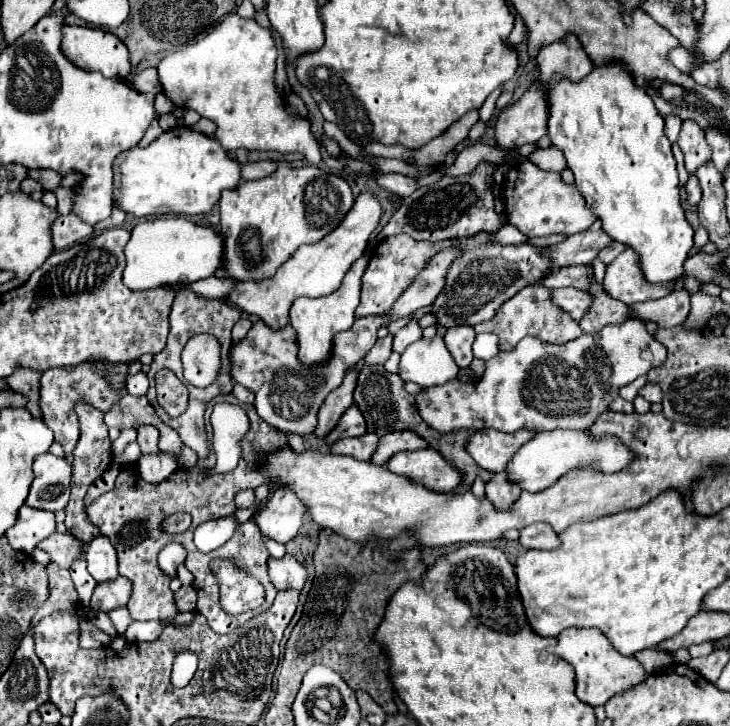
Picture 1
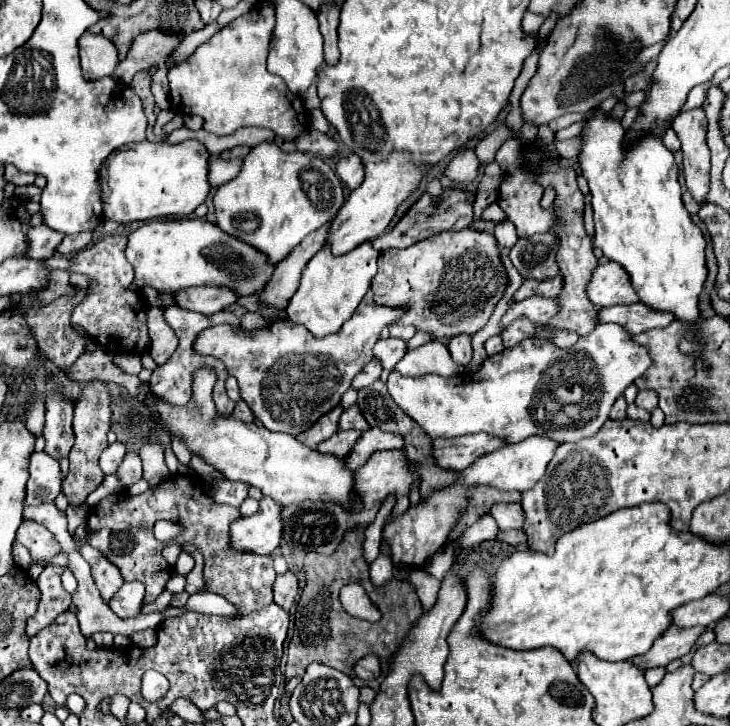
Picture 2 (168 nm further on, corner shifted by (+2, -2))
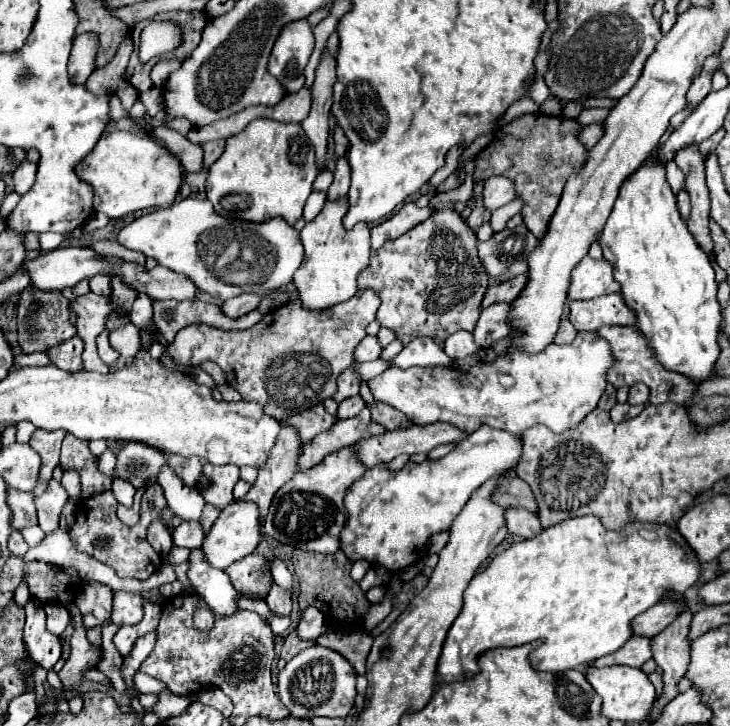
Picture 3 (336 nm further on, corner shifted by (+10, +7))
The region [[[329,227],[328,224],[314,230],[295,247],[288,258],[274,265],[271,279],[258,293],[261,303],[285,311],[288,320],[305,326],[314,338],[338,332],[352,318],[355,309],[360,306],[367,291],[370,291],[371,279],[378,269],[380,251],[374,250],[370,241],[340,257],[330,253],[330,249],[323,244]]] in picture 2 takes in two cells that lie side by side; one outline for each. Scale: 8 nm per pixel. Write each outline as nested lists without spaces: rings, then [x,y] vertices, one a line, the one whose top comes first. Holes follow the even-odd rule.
[[[323,225],[321,229],[314,230],[289,254],[288,258],[274,265],[271,279],[267,281],[262,292],[258,293],[260,302],[270,307],[284,311],[289,299],[299,287],[303,270],[307,267],[309,260],[321,250],[323,240],[328,235],[330,225]]]
[[[370,241],[340,257],[330,253],[330,249],[323,244],[321,250],[309,260],[297,291],[284,308],[288,320],[305,326],[314,338],[338,332],[345,322],[352,318],[355,309],[360,306],[367,291],[370,291],[371,279],[377,274],[379,254],[380,251],[374,250]]]

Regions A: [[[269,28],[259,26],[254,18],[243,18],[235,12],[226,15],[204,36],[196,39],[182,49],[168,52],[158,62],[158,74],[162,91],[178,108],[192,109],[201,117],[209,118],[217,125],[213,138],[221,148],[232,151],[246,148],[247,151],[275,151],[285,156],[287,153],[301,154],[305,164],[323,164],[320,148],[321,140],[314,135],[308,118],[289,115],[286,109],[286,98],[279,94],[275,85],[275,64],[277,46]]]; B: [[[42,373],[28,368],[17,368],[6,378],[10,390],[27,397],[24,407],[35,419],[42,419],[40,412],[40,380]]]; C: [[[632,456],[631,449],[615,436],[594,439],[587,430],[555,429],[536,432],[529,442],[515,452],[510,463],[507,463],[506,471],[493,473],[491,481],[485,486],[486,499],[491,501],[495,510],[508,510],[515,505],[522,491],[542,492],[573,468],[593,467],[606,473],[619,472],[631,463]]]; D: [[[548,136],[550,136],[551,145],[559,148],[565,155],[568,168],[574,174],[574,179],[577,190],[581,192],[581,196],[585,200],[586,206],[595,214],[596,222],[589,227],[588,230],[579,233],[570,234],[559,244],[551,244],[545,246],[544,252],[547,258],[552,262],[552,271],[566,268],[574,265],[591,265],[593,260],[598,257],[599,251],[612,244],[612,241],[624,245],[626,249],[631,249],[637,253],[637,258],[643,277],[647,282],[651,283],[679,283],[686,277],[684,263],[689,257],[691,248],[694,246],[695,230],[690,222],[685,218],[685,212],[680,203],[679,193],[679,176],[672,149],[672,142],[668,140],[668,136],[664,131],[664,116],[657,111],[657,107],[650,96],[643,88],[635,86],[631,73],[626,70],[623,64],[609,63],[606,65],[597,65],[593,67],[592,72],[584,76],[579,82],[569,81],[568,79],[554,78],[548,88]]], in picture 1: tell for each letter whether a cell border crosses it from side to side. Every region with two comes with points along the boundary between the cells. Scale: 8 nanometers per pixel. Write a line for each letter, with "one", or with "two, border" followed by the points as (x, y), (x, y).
A: one
B: one
C: two, border (506, 471), (506, 477), (521, 491)
D: two, border (596, 219), (599, 220), (600, 227), (612, 240)

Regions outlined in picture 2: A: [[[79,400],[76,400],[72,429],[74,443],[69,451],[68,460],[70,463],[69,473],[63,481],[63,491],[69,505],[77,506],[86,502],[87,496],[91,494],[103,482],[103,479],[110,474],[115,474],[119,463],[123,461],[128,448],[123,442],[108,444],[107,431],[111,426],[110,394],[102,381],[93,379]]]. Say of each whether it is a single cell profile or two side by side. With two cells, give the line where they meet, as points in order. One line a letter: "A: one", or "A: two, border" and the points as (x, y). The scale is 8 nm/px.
A: two, border (108, 445), (102, 450), (99, 457), (99, 467), (105, 476)

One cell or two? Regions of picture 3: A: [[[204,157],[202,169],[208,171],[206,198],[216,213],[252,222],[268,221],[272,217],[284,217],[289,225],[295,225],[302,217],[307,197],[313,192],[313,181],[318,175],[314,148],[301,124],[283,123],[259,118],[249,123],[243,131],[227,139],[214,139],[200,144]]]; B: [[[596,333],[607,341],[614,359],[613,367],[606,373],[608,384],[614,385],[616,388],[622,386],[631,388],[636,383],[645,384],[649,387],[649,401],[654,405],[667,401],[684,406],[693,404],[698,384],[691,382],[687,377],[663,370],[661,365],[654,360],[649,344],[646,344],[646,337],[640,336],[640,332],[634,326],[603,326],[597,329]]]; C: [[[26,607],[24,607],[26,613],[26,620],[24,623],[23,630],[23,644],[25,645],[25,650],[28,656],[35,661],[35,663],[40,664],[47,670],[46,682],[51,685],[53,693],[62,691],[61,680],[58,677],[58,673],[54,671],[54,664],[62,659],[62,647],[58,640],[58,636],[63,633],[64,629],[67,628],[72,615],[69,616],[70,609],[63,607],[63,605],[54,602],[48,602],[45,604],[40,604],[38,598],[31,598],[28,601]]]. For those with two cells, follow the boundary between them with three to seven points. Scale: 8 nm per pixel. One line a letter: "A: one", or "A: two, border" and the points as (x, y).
A: two, border (226, 139), (222, 153), (208, 167), (208, 170)
B: one
C: two, border (44, 604), (42, 609), (45, 613), (45, 627), (57, 636)

